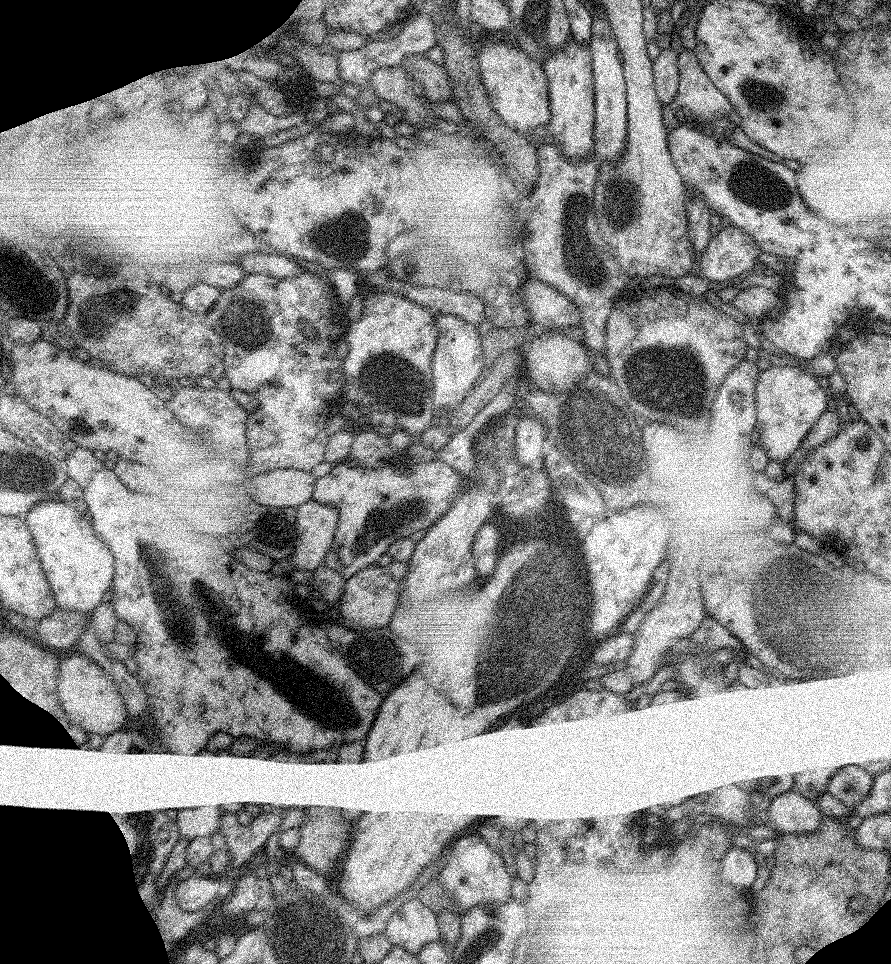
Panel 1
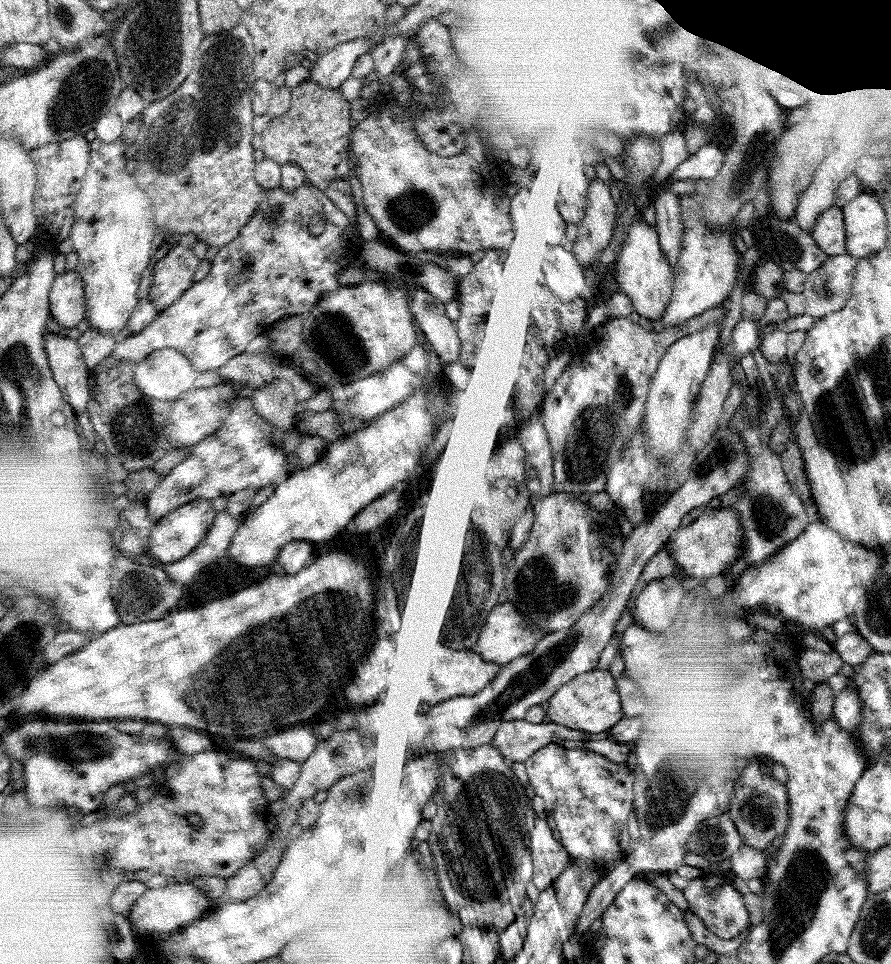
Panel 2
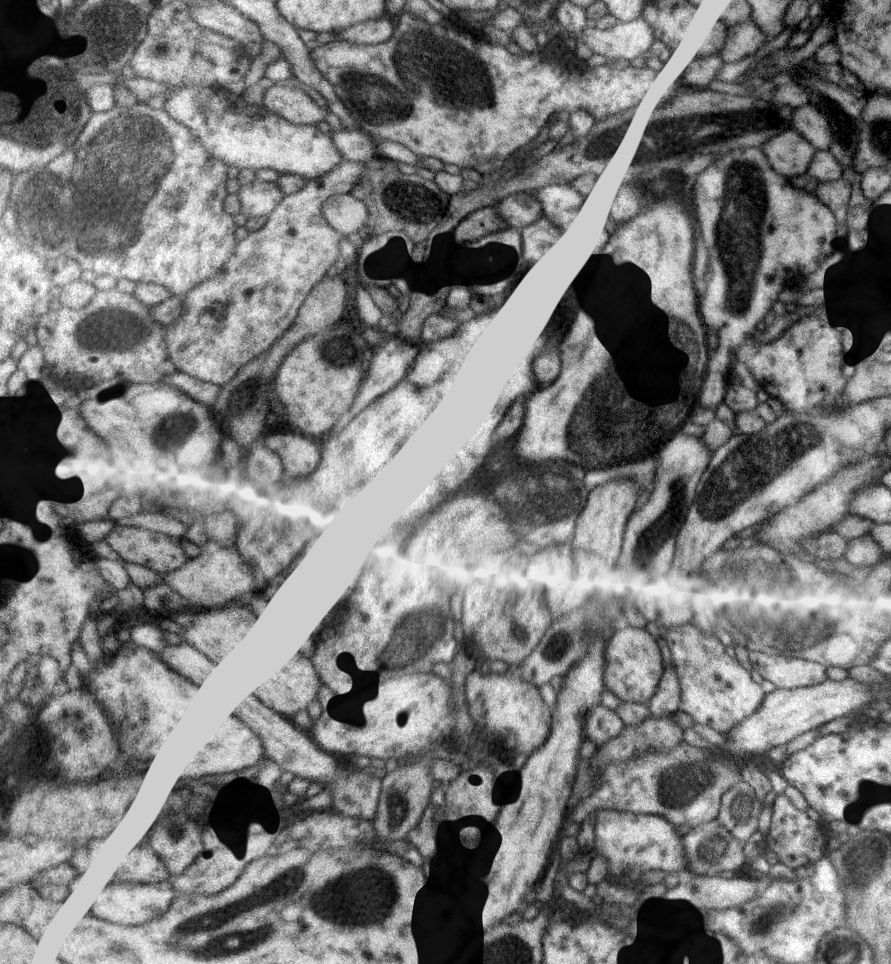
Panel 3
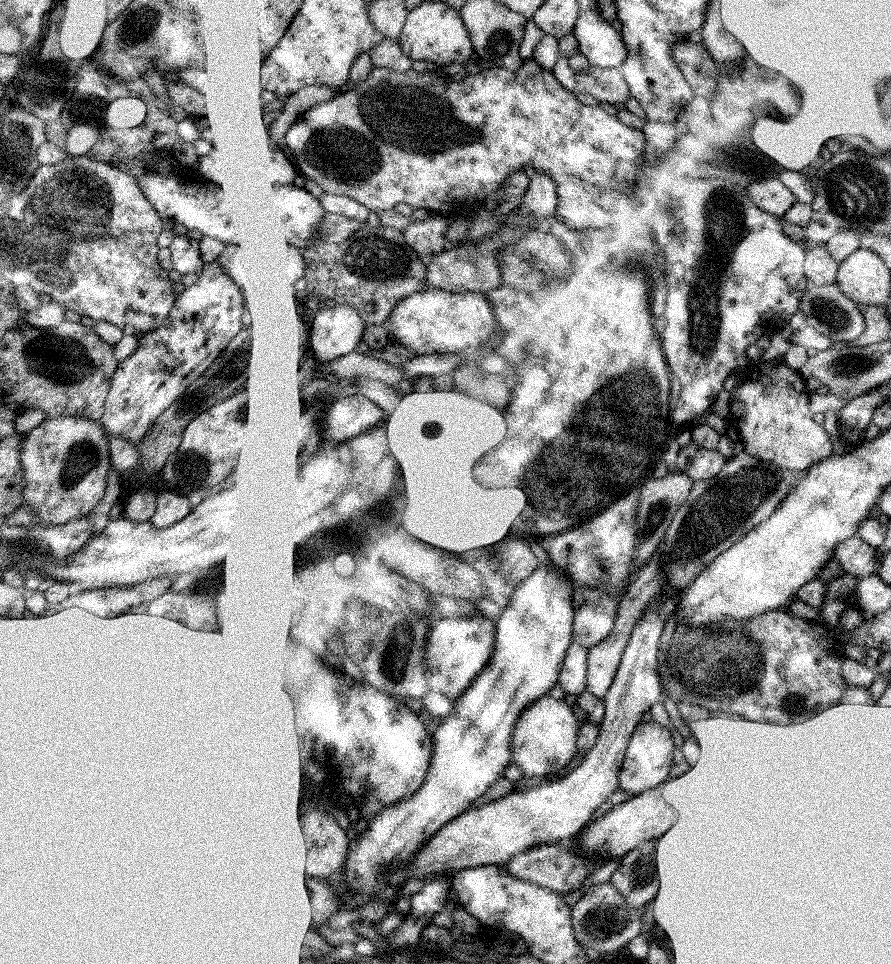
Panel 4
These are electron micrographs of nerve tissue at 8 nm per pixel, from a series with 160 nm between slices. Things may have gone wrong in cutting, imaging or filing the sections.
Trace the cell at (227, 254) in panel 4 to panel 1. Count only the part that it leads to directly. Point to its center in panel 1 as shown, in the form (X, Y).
(287, 489)

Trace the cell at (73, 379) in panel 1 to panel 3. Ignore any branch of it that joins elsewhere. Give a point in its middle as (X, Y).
(249, 136)

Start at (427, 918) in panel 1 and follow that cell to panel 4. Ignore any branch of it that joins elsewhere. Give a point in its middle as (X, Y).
(771, 196)

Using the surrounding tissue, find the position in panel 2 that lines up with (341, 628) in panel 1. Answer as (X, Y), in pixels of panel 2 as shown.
(139, 550)

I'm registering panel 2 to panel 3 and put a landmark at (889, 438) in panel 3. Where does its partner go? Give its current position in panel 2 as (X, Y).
(268, 943)

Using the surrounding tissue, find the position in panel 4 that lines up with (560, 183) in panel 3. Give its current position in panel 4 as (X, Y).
(537, 238)

